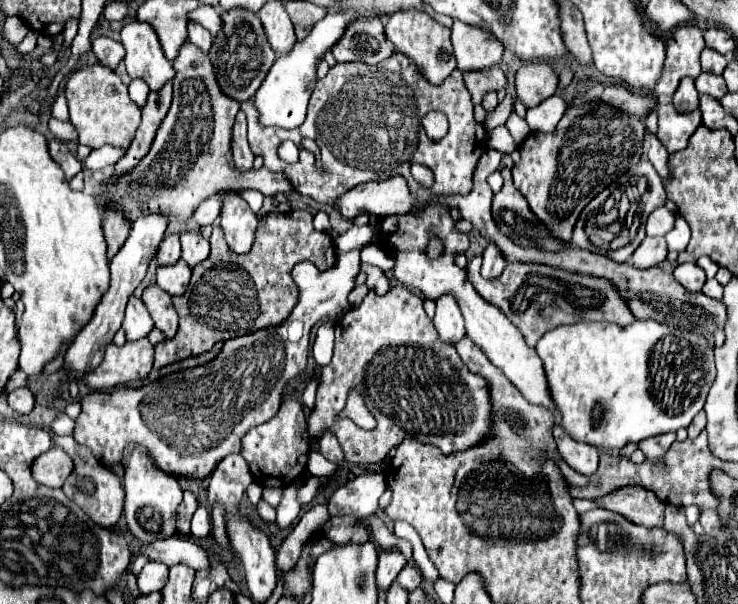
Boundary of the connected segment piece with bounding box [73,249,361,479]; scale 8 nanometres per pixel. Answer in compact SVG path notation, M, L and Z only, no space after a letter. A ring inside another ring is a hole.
M359 249L345 253L339 259L337 267L331 267L327 271L319 271L309 261L297 263L291 275L295 285L299 287L299 301L283 323L279 323L277 327L265 327L261 331L253 331L249 335L225 341L219 355L213 361L197 365L193 369L169 373L143 387L121 387L115 391L93 391L85 395L81 399L83 411L77 417L73 437L81 445L91 449L91 453L105 465L121 463L123 449L129 443L139 443L149 451L149 455L157 461L157 465L163 471L169 471L175 477L209 477L223 457L227 457L229 453L241 453L241 439L251 427L269 421L279 411L285 385L307 369L311 327L323 317L339 317L343 311L349 311L351 305L347 301L347 295L355 287L353 281L359 273L359 265ZM211 423L215 423L215 429L219 429L223 423L229 423L231 427L219 435L223 439L217 439L217 431L211 435Z

